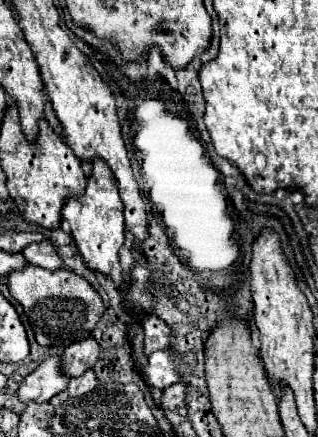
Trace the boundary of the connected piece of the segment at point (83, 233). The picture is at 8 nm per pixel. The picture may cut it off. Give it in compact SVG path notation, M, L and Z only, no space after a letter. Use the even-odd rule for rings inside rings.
M103 160L93 162L93 174L87 180L85 194L77 198L69 198L69 202L63 206L63 218L71 226L73 240L79 248L79 254L83 256L83 262L89 270L99 272L113 280L115 288L119 290L123 284L123 270L119 266L119 248L125 240L125 224L123 224L123 202L119 198L119 190L113 178L113 172L107 168Z

